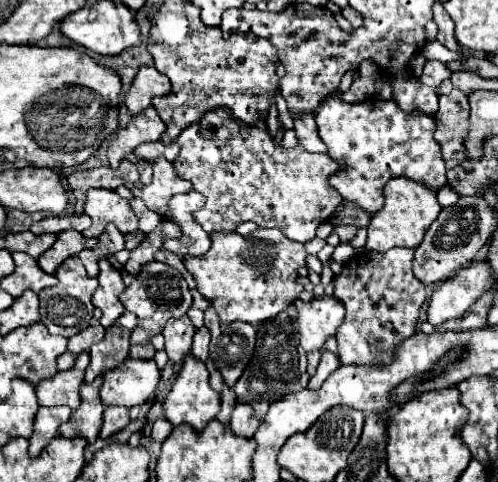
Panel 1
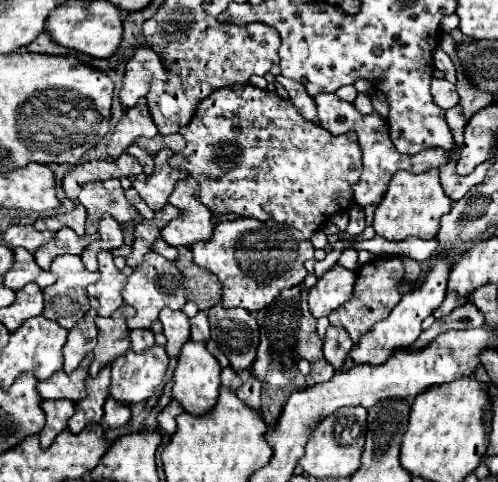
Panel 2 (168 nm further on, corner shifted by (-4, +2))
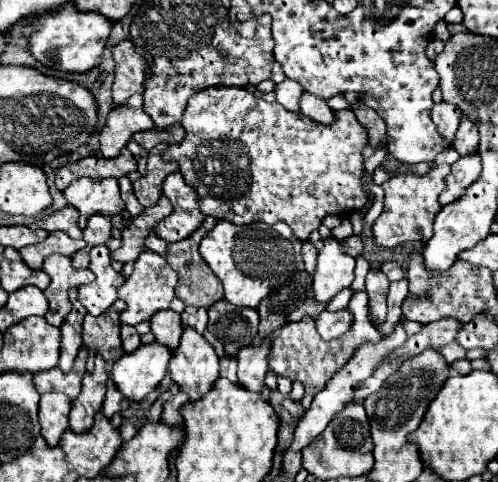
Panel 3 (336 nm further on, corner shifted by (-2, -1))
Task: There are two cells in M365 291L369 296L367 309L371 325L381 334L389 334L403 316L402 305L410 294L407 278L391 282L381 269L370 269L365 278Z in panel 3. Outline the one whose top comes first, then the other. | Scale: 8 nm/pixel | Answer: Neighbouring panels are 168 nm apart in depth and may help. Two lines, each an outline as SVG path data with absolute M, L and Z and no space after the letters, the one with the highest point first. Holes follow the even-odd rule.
M370 269L365 278L365 291L369 296L367 309L369 309L369 318L371 325L375 329L382 327L386 322L387 316L387 293L389 291L390 282L387 274L381 269Z
M406 277L398 282L390 282L387 293L386 322L383 322L379 330L381 334L389 334L393 330L393 326L402 319L402 305L407 301L409 294L409 284Z

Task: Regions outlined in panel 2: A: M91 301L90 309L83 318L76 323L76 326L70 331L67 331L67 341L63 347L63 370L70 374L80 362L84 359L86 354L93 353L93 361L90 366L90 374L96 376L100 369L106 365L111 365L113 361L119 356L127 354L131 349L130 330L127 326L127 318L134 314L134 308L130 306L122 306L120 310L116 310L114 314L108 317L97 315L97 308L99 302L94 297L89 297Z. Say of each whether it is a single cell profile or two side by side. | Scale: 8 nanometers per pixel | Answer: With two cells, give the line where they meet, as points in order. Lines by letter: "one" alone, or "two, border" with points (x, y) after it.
A: two, border (96, 314), (94, 322), (97, 336), (93, 352)

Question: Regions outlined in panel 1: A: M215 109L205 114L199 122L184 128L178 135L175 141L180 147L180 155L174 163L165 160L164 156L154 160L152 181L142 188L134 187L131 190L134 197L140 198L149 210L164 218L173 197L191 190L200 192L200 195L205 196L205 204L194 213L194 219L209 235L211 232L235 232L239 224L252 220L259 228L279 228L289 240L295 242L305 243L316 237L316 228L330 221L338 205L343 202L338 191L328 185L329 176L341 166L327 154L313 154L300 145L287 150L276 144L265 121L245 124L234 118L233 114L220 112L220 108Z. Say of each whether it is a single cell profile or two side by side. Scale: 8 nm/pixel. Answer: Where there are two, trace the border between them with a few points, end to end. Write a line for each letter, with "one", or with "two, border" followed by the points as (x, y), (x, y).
A: two, border (173, 163), (176, 173), (186, 179), (193, 189)

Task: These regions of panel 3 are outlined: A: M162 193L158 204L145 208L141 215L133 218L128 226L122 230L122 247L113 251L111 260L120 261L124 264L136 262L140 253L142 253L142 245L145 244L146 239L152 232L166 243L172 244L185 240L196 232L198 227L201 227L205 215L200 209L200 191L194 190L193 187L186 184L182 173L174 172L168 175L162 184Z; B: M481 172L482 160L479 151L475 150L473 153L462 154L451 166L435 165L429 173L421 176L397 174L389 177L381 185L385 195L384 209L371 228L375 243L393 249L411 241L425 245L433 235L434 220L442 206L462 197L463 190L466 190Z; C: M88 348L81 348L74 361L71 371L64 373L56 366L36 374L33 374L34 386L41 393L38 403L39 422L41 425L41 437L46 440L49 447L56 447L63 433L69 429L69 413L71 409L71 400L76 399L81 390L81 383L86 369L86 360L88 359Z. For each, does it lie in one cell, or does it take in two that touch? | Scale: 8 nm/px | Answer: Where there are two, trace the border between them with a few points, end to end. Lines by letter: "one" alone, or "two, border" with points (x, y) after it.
A: two, border (163, 193), (169, 200), (171, 209), (152, 229), (153, 231)
B: two, border (450, 166), (449, 172), (444, 177), (445, 186), (438, 196), (442, 205)
C: two, border (41, 394), (57, 391), (64, 393), (71, 399)

